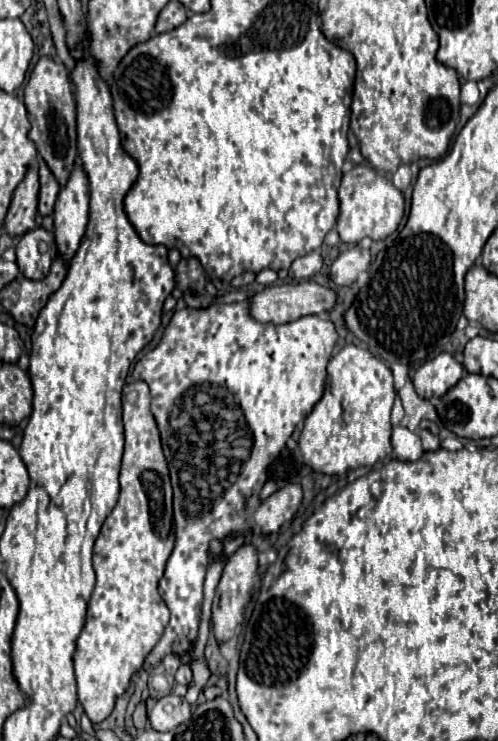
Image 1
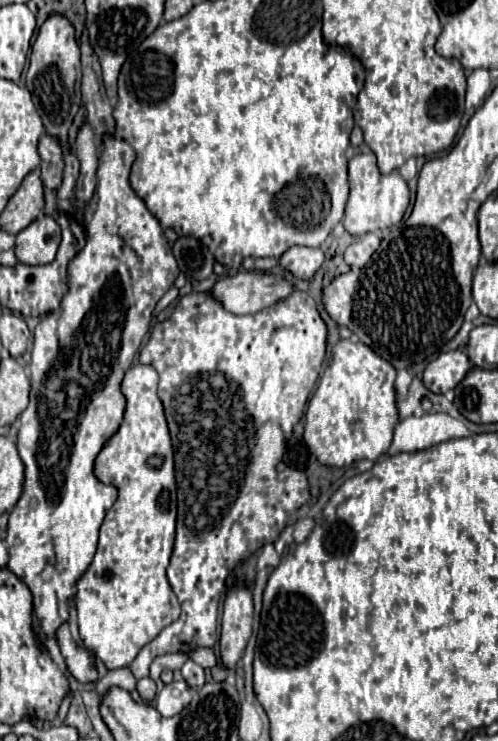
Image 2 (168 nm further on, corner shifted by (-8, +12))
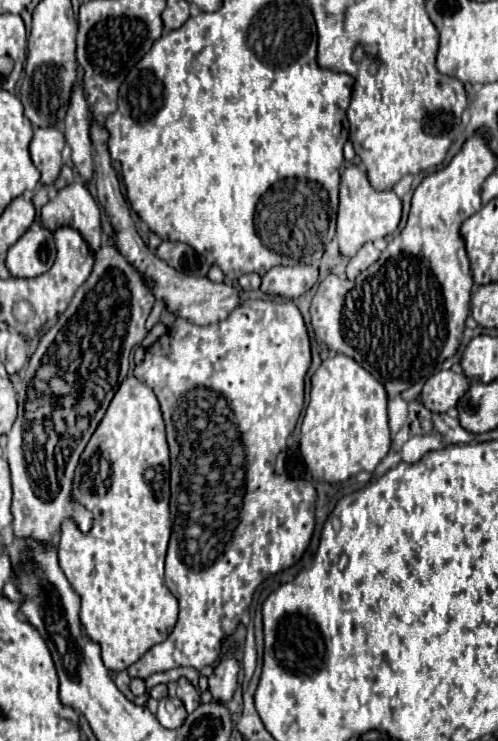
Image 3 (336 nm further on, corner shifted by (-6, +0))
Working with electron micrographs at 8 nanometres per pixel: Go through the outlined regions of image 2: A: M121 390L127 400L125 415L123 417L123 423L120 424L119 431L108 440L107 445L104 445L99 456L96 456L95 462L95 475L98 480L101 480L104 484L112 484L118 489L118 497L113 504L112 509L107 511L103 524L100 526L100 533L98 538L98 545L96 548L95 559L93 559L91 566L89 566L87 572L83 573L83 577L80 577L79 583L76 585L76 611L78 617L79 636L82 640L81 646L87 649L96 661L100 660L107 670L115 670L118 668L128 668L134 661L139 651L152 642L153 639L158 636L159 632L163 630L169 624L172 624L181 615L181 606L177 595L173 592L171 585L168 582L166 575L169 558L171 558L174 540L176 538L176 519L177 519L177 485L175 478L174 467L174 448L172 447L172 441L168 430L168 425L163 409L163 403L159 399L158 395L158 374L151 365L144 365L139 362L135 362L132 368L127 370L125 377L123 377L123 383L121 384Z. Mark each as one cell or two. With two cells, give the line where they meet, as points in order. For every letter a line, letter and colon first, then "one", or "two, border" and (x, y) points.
A: one

